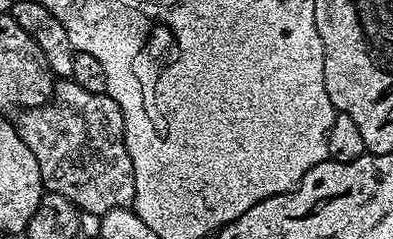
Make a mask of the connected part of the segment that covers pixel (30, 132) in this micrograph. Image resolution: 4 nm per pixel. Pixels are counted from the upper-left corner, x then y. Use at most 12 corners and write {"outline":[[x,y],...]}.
{"outline":[[72,79],[21,110],[45,192],[83,214],[135,204],[124,119]]}

